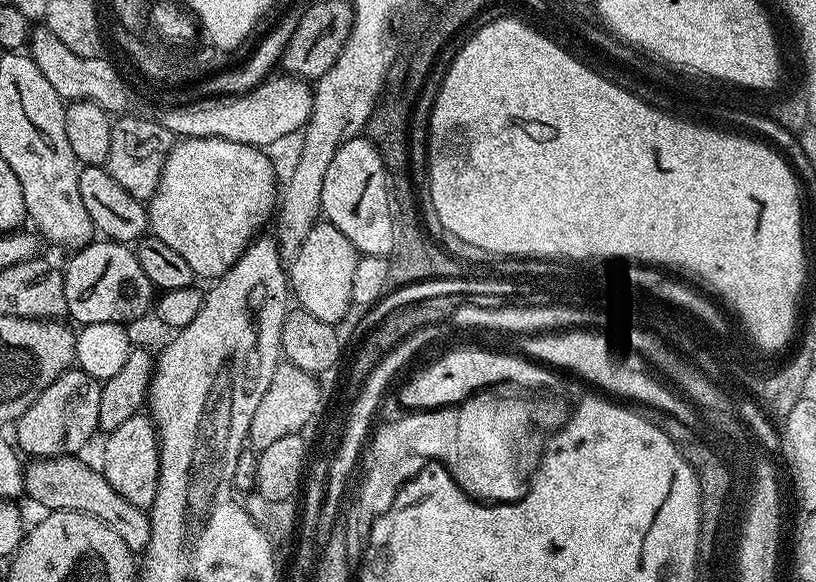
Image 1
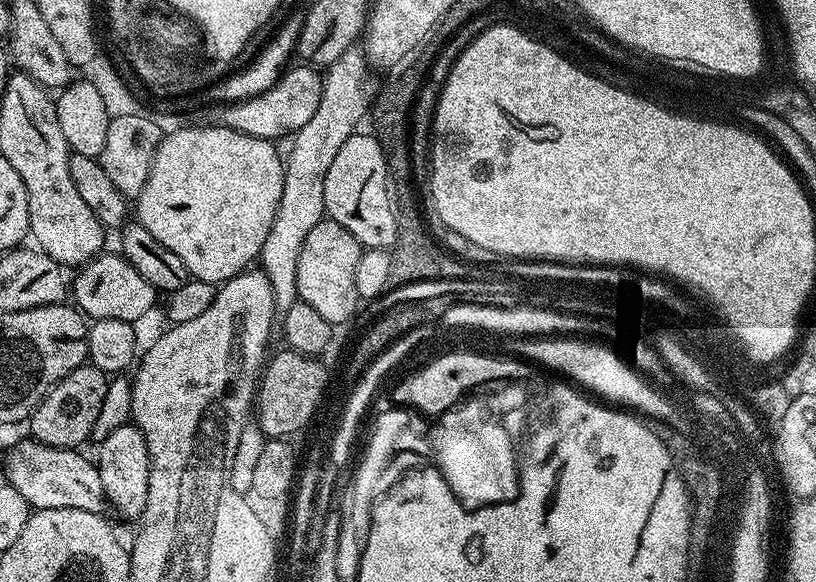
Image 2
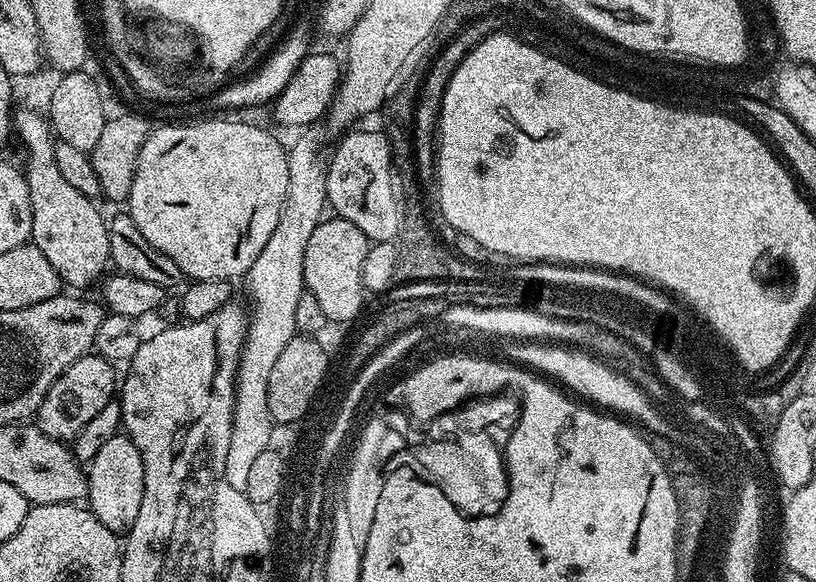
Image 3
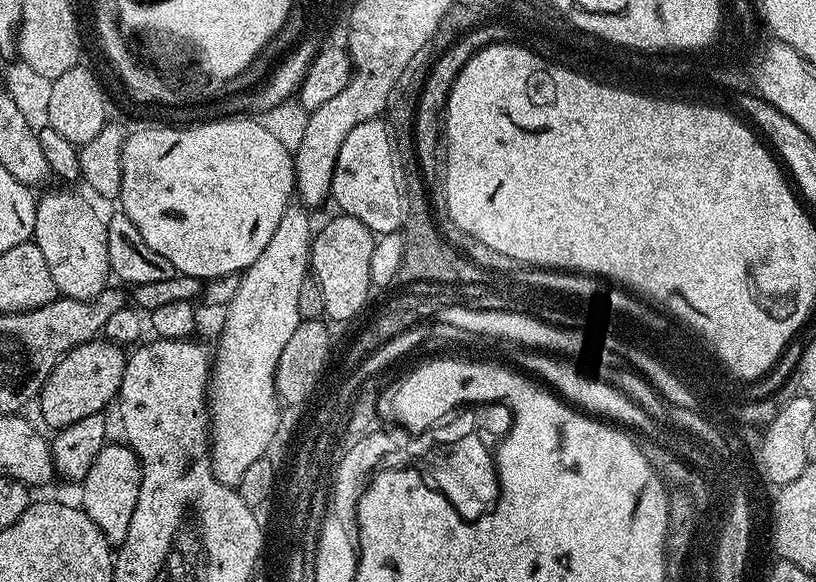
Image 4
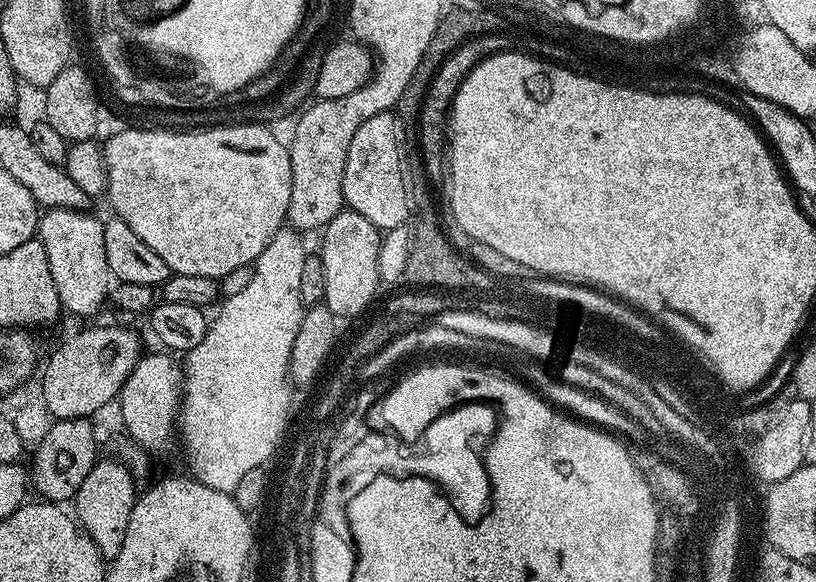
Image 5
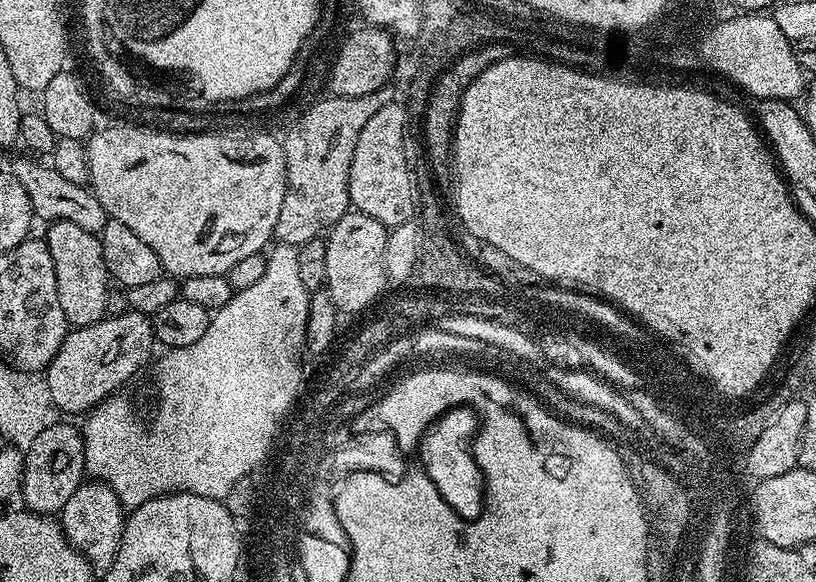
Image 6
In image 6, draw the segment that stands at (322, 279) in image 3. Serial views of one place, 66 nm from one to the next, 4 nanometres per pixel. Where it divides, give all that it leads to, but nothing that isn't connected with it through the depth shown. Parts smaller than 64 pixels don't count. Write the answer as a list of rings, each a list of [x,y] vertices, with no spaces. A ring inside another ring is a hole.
[[[355,210],[345,212],[326,233],[326,295],[332,300],[337,313],[360,312],[368,308],[388,284],[384,265],[389,229],[378,218]]]

